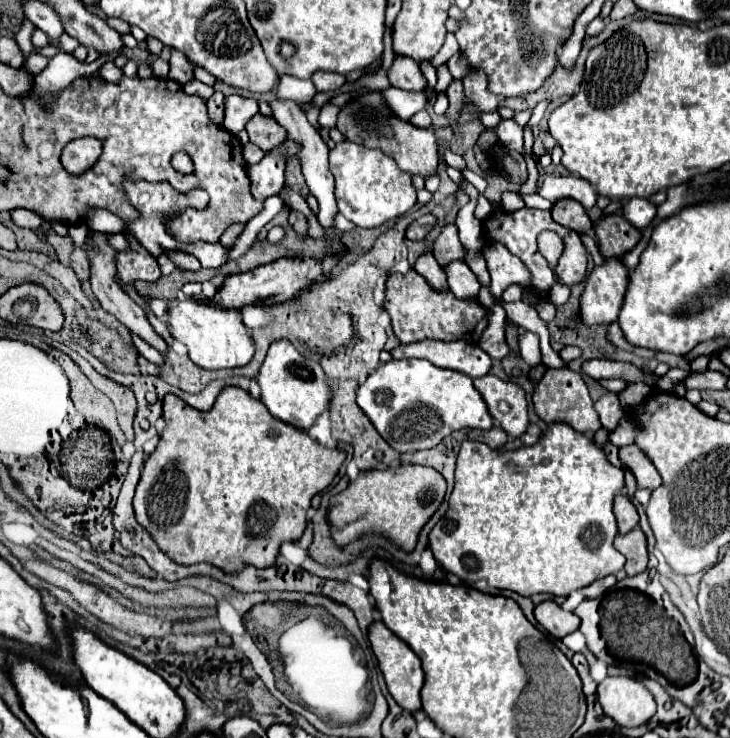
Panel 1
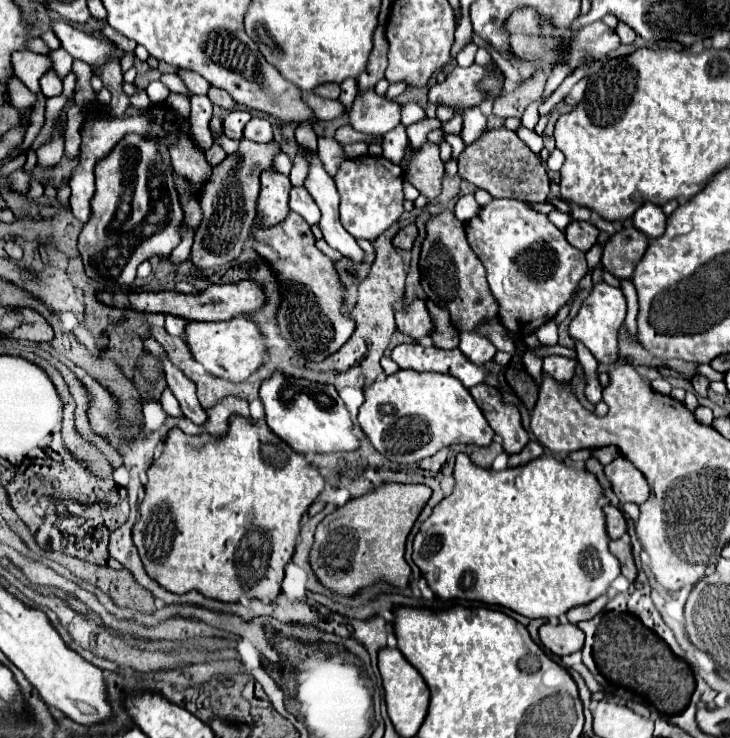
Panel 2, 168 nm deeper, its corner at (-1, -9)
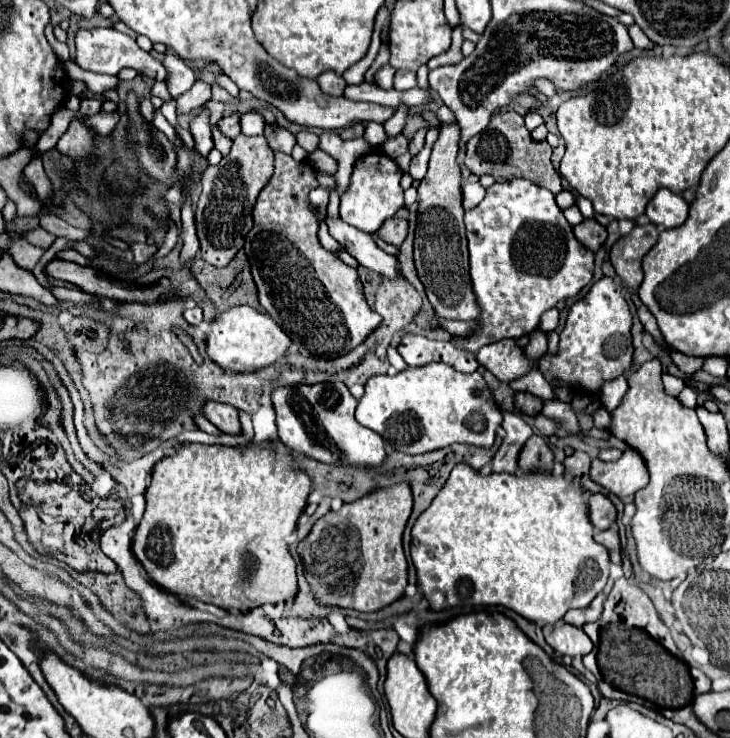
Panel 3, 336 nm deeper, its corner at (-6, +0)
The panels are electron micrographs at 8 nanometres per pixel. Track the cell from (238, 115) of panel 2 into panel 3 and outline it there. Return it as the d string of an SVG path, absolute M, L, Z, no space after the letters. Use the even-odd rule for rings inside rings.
M233 113L233 115L227 115L223 117L219 123L217 123L217 129L227 135L229 139L235 139L239 133L241 133L241 127L239 127L239 113Z

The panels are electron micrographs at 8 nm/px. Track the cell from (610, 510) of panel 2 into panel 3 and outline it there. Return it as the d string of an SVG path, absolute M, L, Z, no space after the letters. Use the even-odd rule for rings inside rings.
M595 493L589 497L589 521L593 523L595 529L603 531L603 529L613 527L615 517L617 517L617 509L605 495Z

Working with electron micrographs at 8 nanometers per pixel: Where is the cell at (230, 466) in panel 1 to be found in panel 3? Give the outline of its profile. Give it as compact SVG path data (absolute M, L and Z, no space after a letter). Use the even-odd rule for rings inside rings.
M265 441L261 445L247 445L243 449L233 449L233 447L223 447L223 445L187 443L177 453L173 453L171 457L165 457L163 461L159 461L155 465L151 485L145 491L147 507L145 507L143 519L137 525L137 531L135 531L135 537L133 537L133 553L139 559L139 563L143 565L149 581L155 583L157 587L161 587L163 591L175 595L175 597L213 603L217 607L223 607L225 611L249 611L253 607L263 607L267 603L271 603L271 605L287 603L297 595L295 561L289 553L287 537L291 537L293 531L295 531L295 521L305 509L305 501L307 501L309 491L311 491L309 475L295 467L289 449L281 441Z

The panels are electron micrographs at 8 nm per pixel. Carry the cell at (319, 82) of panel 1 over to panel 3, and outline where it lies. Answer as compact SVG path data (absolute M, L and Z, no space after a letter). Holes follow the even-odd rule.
M327 71L325 75L319 75L317 77L317 83L321 87L321 91L329 93L329 95L335 95L335 97L341 97L343 95L343 89L347 87L345 79L333 71Z

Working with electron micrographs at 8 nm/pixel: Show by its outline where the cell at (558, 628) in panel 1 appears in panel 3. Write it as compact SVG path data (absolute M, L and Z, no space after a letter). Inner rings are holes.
M557 623L553 625L553 629L549 631L549 635L545 637L545 641L559 653L559 655L569 655L569 657L585 657L587 653L591 653L593 643L591 639L585 635L583 629L567 625L567 623Z

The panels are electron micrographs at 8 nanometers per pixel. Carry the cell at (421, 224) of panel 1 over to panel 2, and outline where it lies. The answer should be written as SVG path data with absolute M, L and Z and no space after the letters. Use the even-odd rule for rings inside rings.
M408 224L406 228L402 228L402 230L396 234L394 246L396 246L396 248L402 248L402 250L412 250L412 244L414 244L416 236L418 236L416 224Z

